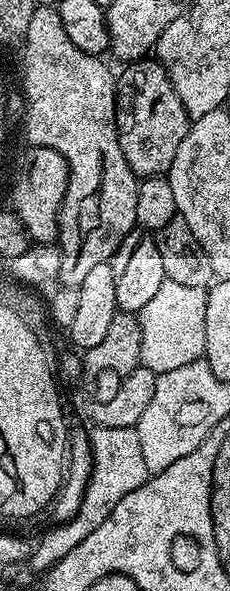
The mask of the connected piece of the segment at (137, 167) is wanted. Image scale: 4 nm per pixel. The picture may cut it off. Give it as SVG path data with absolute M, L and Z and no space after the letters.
M144 57L124 67L115 81L115 128L119 131L121 153L125 153L125 161L135 176L159 177L171 168L177 145L185 141L189 116L158 58Z

